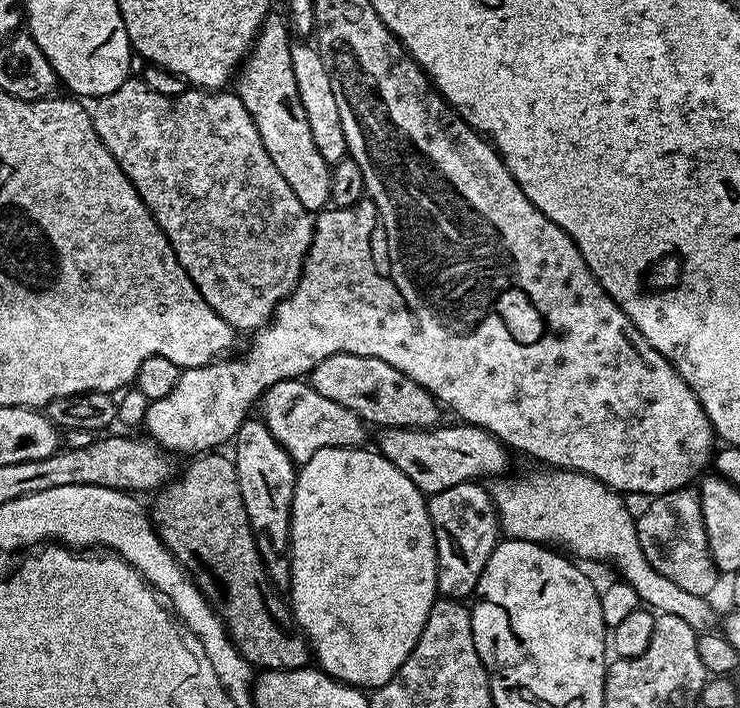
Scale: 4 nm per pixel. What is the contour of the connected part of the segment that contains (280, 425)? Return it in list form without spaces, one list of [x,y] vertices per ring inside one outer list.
[[[307,379],[291,381],[292,400],[268,400],[264,398],[258,404],[258,416],[274,434],[274,438],[290,454],[293,464],[299,466],[318,454],[318,450],[327,447],[364,448],[369,429],[366,422],[354,410],[346,410],[346,406],[338,406],[318,390],[312,388]]]

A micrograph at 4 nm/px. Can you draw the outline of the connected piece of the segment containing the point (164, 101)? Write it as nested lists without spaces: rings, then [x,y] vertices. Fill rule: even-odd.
[[[129,78],[118,86],[110,94],[99,97],[95,101],[96,108],[91,109],[94,130],[98,138],[110,150],[110,154],[122,166],[126,178],[138,190],[142,202],[150,210],[150,214],[158,222],[158,226],[166,234],[178,262],[186,270],[186,274],[198,286],[202,298],[210,302],[210,306],[225,322],[237,330],[255,330],[264,327],[272,319],[274,310],[282,300],[287,298],[296,289],[298,278],[304,269],[304,260],[308,257],[308,251],[312,245],[312,230],[314,227],[314,216],[305,210],[302,202],[294,195],[294,190],[286,186],[286,178],[278,174],[278,166],[270,162],[270,154],[266,154],[266,146],[262,146],[262,138],[242,102],[228,90],[187,90],[177,96],[167,96],[166,94],[156,93],[150,86],[144,84],[143,79]]]

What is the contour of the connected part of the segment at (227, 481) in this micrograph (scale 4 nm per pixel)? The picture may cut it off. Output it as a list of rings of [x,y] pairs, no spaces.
[[[200,454],[195,457],[196,460],[184,473],[173,479],[171,482],[164,485],[155,493],[152,508],[150,504],[150,519],[152,521],[153,528],[156,529],[158,538],[168,547],[170,554],[174,554],[174,558],[179,564],[184,567],[185,572],[192,577],[192,583],[196,584],[200,588],[200,593],[207,598],[208,604],[216,611],[216,615],[219,616],[220,621],[224,623],[224,628],[228,631],[228,636],[234,642],[234,646],[240,651],[240,655],[248,659],[248,663],[252,665],[256,670],[271,670],[273,668],[281,668],[282,670],[294,670],[295,668],[305,667],[310,660],[310,645],[307,640],[304,639],[303,632],[296,627],[296,619],[292,616],[292,609],[289,601],[284,600],[279,591],[272,587],[270,581],[268,581],[268,575],[266,574],[266,566],[262,562],[262,558],[258,554],[258,546],[254,546],[254,534],[250,530],[250,518],[246,518],[246,506],[242,502],[242,490],[238,490],[238,474],[236,473],[236,465],[231,459],[228,460],[224,456],[216,456],[220,454]]]

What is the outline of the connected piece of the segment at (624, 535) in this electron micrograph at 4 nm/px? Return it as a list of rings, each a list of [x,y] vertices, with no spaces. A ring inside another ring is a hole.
[[[540,471],[544,472],[530,473],[528,480],[500,478],[493,483],[496,485],[491,485],[492,501],[496,504],[496,514],[500,517],[500,526],[505,537],[514,540],[529,540],[545,546],[559,546],[561,549],[569,548],[569,550],[564,550],[571,553],[573,557],[581,556],[581,558],[576,557],[581,561],[613,560],[624,575],[621,577],[634,586],[641,605],[647,606],[653,613],[682,618],[682,622],[686,622],[698,634],[713,631],[717,627],[718,616],[716,620],[716,612],[711,604],[713,601],[709,597],[686,594],[686,590],[678,590],[674,582],[662,578],[662,574],[658,574],[658,570],[654,570],[654,566],[646,562],[646,554],[642,554],[642,546],[638,546],[634,512],[624,505],[625,497],[621,493],[612,491],[602,481],[595,480],[593,476],[587,476],[585,472]]]

